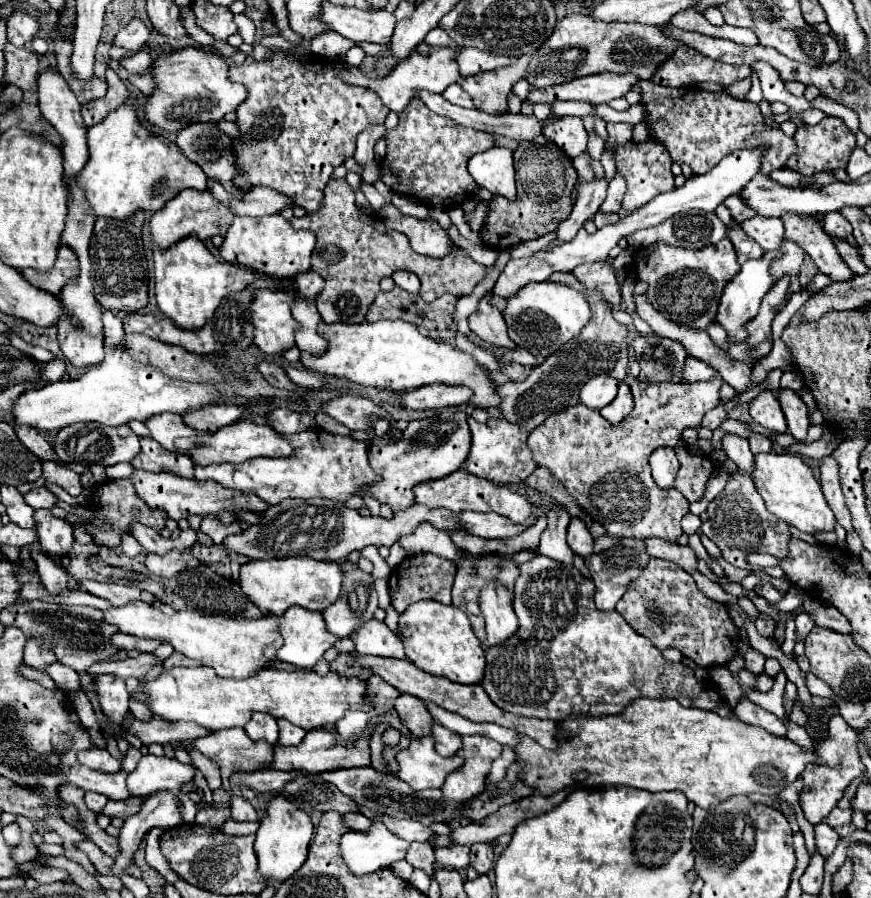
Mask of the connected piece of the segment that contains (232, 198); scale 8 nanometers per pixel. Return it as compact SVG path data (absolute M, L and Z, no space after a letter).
M212 181L210 193L214 199L224 203L232 215L248 215L248 217L262 217L262 215L272 215L280 213L280 209L292 205L290 197L268 189L268 187L252 187L242 193L242 199L236 197L234 193L226 191L218 181Z

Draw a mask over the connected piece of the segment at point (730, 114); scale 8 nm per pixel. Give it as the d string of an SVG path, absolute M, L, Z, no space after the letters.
M638 81L642 99L640 105L646 109L646 123L654 141L662 143L672 163L688 165L694 175L710 171L726 155L736 149L758 149L762 147L762 175L770 175L776 169L784 169L786 161L796 155L796 141L786 137L780 127L770 127L764 123L758 103L740 101L726 93L710 93L692 87L664 87L652 81Z

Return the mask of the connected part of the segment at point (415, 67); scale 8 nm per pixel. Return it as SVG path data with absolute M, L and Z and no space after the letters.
M432 47L428 55L420 55L418 51L414 51L406 61L398 63L390 71L390 75L386 75L384 79L368 79L368 77L364 77L364 83L360 83L360 85L374 89L390 111L400 113L410 103L410 99L416 97L418 91L442 93L448 85L452 85L452 83L456 83L460 79L458 65L456 65L454 57L456 57L456 49L450 49L450 47Z

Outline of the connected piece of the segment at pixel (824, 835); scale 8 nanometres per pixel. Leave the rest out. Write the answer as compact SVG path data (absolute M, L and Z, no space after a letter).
M818 823L818 825L814 825L814 839L816 839L816 847L818 847L818 853L824 857L824 859L828 859L832 853L834 853L834 849L836 849L836 843L838 843L838 833L832 829L832 827L828 827L826 823Z

